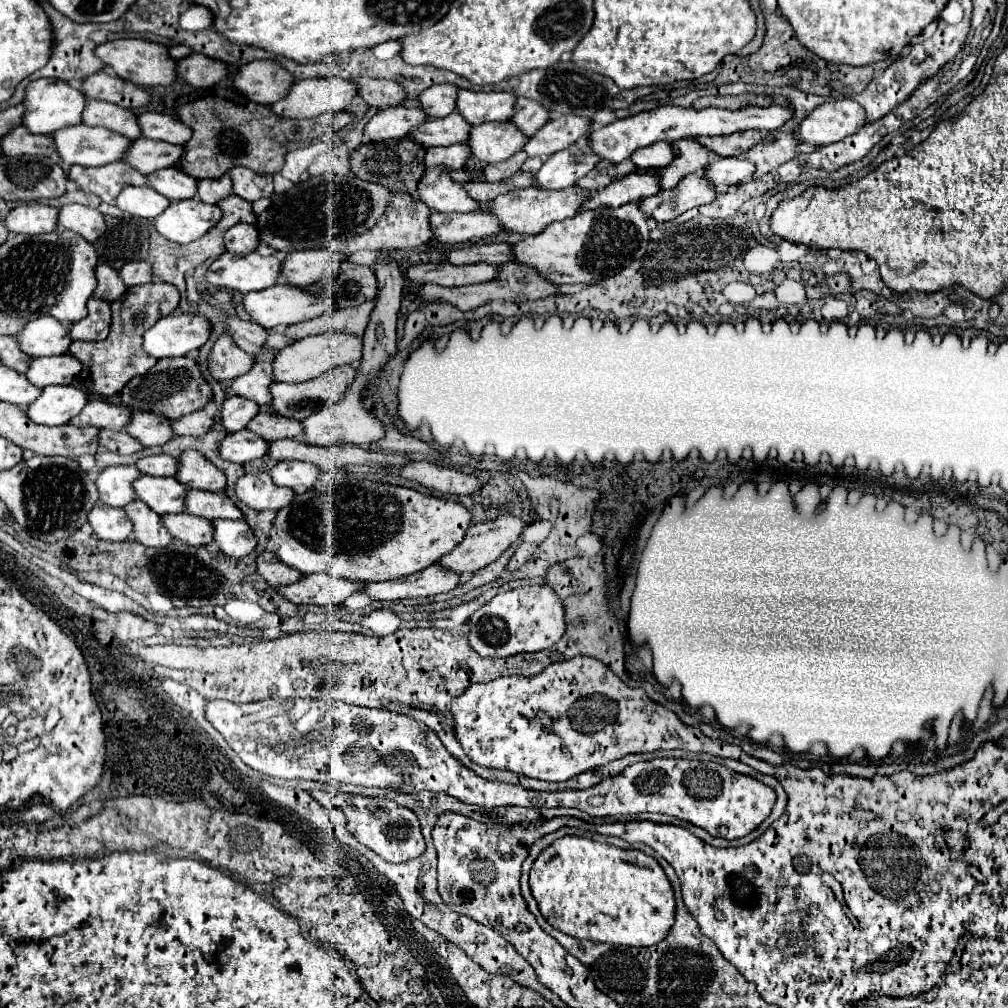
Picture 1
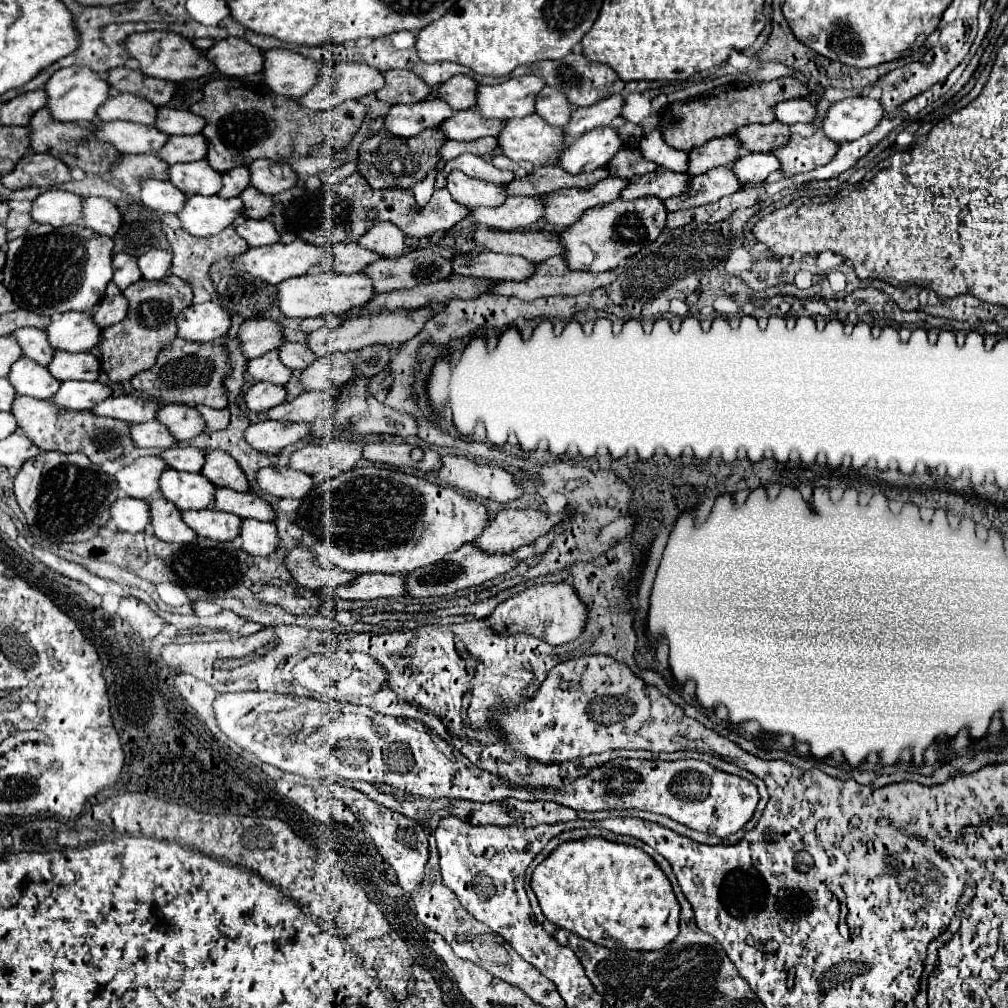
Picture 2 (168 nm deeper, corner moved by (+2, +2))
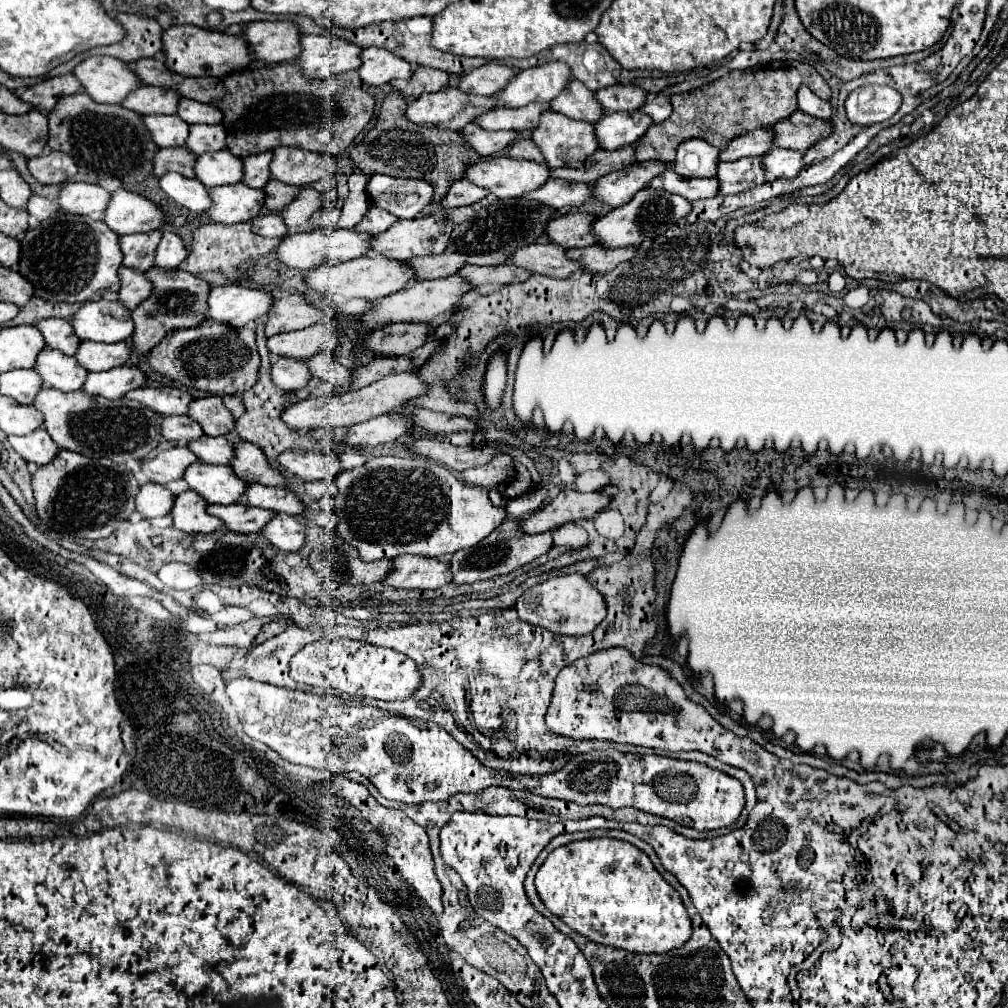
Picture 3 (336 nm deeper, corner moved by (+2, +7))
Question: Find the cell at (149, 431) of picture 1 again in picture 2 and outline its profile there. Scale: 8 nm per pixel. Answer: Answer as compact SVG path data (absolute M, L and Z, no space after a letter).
M162 405L158 411L158 421L164 423L180 443L186 443L206 431L206 421L196 407Z

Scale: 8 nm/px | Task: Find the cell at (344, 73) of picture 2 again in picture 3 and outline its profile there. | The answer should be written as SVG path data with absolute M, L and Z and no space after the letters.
M366 48L360 54L362 66L356 70L362 84L366 86L382 86L394 78L410 78L412 66L394 56L384 48Z

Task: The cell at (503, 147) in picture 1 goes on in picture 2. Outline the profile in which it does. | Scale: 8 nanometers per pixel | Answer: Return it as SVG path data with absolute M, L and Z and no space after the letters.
M528 115L522 119L510 119L500 133L500 149L514 161L530 161L534 165L558 163L562 151L568 147L562 127L546 123L540 115Z

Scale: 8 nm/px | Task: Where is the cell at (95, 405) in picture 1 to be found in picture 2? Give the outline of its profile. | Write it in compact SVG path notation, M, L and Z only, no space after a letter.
M122 395L122 397L110 397L102 403L98 403L92 411L96 415L124 419L130 423L144 423L144 421L154 421L158 409L160 409L160 405L150 399Z

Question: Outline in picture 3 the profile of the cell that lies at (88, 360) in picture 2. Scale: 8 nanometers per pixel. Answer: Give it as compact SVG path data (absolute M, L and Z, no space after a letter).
M80 342L74 358L88 372L104 372L122 366L130 356L132 346L128 342L102 344L102 342Z

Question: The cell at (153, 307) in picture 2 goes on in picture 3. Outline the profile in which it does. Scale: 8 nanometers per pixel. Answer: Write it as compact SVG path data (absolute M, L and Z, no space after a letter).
M150 268L146 272L146 278L152 282L152 294L144 302L138 304L136 310L132 310L134 320L134 334L132 334L132 348L134 354L144 356L154 344L162 340L162 336L170 330L182 330L182 328L194 328L200 322L204 322L206 312L206 298L210 292L208 282L204 282L198 276L192 276L190 272L184 272L180 268L166 270L166 268Z

